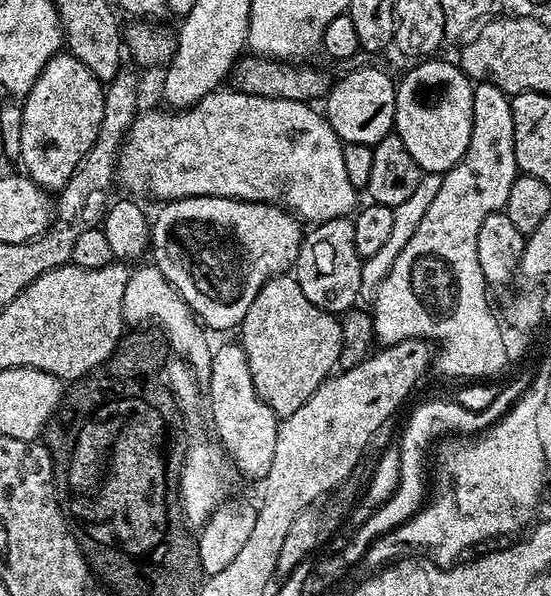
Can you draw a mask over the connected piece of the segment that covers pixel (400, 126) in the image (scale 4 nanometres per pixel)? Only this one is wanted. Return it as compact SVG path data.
M426 57L418 63L406 76L396 83L396 113L394 114L394 131L404 141L408 153L416 161L416 165L426 173L445 173L451 171L464 157L468 149L468 141L472 133L472 101L475 84L463 72L457 62L449 63L439 57Z

